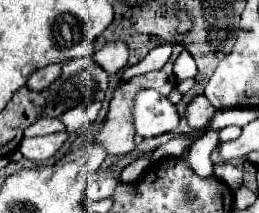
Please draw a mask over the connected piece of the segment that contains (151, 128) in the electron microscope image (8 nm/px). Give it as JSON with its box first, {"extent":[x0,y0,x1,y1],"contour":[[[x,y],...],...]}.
{"extent":[132,90,178,138],"contour":[[[140,90],[132,104],[132,126],[142,138],[172,132],[178,126],[178,112],[174,104],[156,90]]]}

